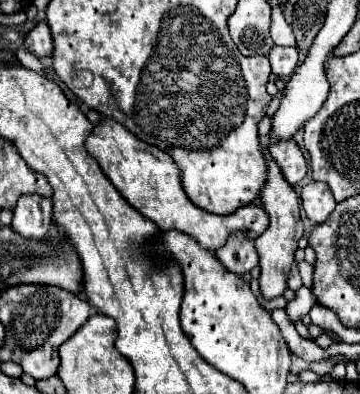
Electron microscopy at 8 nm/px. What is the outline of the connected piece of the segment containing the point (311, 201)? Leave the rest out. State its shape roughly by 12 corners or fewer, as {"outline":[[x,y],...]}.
{"outline":[[309,183],[301,193],[307,219],[327,221],[335,199],[323,183]]}

